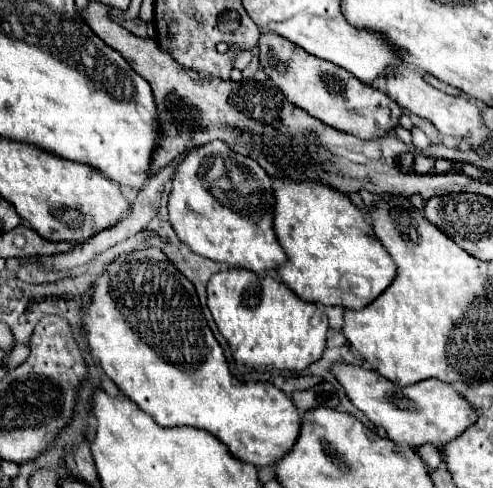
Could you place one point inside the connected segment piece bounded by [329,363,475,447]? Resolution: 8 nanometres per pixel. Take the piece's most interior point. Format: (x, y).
(430, 411)

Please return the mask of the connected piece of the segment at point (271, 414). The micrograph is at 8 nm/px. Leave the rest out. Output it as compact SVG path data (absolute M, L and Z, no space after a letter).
M157 247L137 249L119 255L101 275L97 275L89 301L81 309L83 331L89 343L89 353L101 363L101 369L115 385L137 403L161 427L189 425L209 431L227 445L233 457L251 465L271 465L287 453L297 435L301 413L291 403L289 395L273 383L239 381L231 375L223 347L213 337L193 283L167 259Z

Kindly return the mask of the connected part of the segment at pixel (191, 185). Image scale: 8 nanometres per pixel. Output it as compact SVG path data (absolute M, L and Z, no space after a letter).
M213 141L213 143L201 145L189 151L185 159L177 165L171 183L173 183L173 189L169 193L169 203L167 203L169 221L177 237L185 245L189 245L191 251L207 259L227 263L231 267L251 269L257 275L265 275L267 269L275 269L277 265L285 263L285 253L279 241L275 239L275 233L271 237L271 209L269 207L273 207L273 197L269 189L269 175L261 169L257 161L235 153L223 141Z

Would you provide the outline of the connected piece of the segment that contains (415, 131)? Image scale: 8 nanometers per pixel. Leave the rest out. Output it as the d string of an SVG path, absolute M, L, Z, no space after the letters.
M413 127L413 129L411 129L411 139L413 139L413 141L411 141L413 147L419 149L419 151L423 151L423 147L429 147L429 145L431 145L429 139L425 137L425 133L423 133L419 127Z

